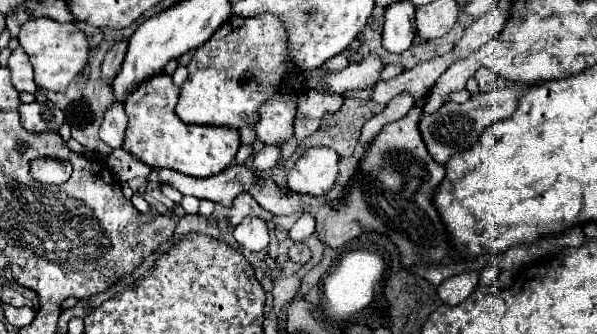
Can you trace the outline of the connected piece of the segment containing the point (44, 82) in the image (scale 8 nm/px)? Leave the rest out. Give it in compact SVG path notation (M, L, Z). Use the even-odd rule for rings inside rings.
M32 18L20 28L18 40L24 52L30 56L36 74L36 84L40 90L64 92L88 62L88 52L90 52L88 34L78 30L74 22L60 24L50 18Z

